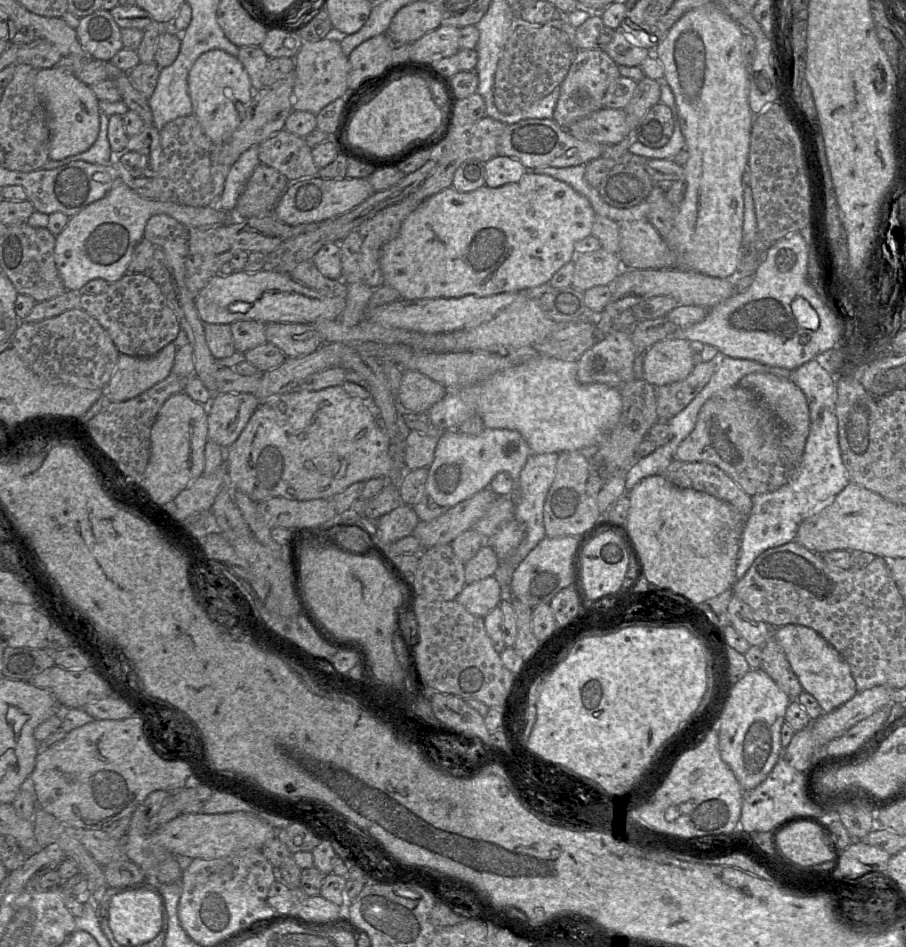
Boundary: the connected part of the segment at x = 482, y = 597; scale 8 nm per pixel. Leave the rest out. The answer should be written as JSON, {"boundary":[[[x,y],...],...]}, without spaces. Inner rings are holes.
{"boundary":[[[494,575],[466,584],[455,600],[471,614],[485,617],[502,600],[500,584]]]}

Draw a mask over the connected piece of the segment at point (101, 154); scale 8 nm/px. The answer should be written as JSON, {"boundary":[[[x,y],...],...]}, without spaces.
{"boundary":[[[99,110],[100,129],[97,140],[95,143],[85,152],[68,156],[61,160],[47,160],[42,169],[53,169],[59,166],[68,164],[73,161],[85,161],[90,164],[108,165],[115,162],[115,155],[111,150],[109,140],[107,137],[108,121],[107,116],[103,111]]]}

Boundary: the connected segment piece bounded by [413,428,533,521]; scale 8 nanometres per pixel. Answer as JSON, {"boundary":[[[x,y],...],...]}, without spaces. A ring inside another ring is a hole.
{"boundary":[[[485,428],[482,433],[476,436],[460,433],[456,430],[444,431],[439,437],[433,462],[428,468],[428,477],[423,495],[420,501],[413,505],[419,520],[430,521],[439,517],[459,502],[488,488],[492,479],[502,471],[507,471],[513,476],[516,489],[520,472],[532,454],[531,448],[526,440],[515,430]]]}

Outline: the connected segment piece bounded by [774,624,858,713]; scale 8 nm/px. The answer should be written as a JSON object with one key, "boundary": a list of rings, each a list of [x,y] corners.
{"boundary":[[[789,624],[774,629],[774,637],[783,649],[803,690],[818,701],[824,713],[833,711],[857,694],[849,664],[815,630],[803,625]]]}

